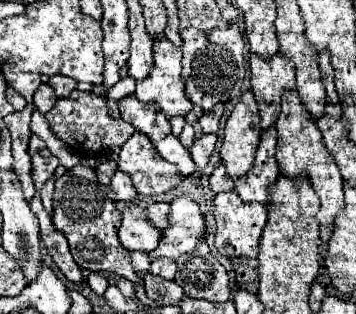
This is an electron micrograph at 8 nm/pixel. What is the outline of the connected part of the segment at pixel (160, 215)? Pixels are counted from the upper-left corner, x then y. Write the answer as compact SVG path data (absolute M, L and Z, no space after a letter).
M153 202L147 206L147 216L149 216L149 222L163 230L165 224L167 224L167 210L169 210L169 204L167 202Z

